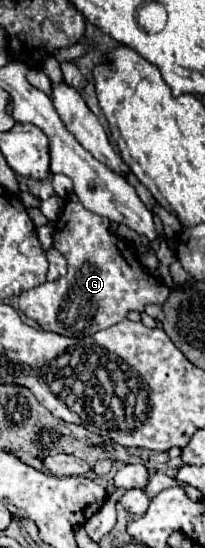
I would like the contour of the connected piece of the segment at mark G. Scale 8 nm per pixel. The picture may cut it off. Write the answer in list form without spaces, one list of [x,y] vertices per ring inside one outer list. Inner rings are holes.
[[[75,195],[65,201],[63,213],[55,223],[53,247],[67,259],[67,275],[19,295],[19,309],[35,319],[43,331],[77,339],[89,337],[123,321],[129,311],[141,313],[147,305],[161,307],[169,297],[169,289],[139,265],[135,251],[113,235],[109,219],[85,209]]]

